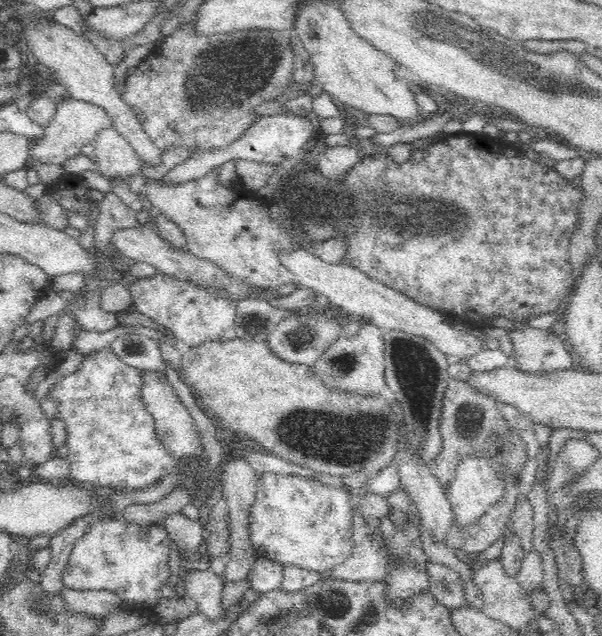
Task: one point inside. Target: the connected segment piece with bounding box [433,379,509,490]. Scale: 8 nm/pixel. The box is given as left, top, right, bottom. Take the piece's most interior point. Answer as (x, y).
(471, 421)

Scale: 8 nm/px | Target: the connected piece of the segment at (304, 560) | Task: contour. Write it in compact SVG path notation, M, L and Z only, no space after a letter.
M263 473L257 479L256 500L249 510L249 539L261 558L326 572L351 558L352 503L346 488L330 487L300 475Z

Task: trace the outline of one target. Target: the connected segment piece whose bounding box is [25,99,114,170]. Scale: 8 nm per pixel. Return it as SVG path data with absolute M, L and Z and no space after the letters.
M74 99L59 101L58 106L56 106L54 120L44 129L43 137L38 142L34 142L32 149L29 150L25 168L32 170L32 162L62 165L69 158L79 154L82 147L92 142L98 131L106 127L114 126L113 120L103 108L91 102L82 102Z

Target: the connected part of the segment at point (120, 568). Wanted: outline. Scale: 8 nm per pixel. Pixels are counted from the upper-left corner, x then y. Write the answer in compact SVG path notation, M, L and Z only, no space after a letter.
M122 517L108 518L94 522L86 530L86 534L78 539L76 546L64 572L63 586L72 590L107 590L117 594L122 604L130 606L130 610L150 608L154 610L156 604L162 600L160 588L168 586L170 582L170 566L168 565L171 552L171 538L162 524L130 523Z

